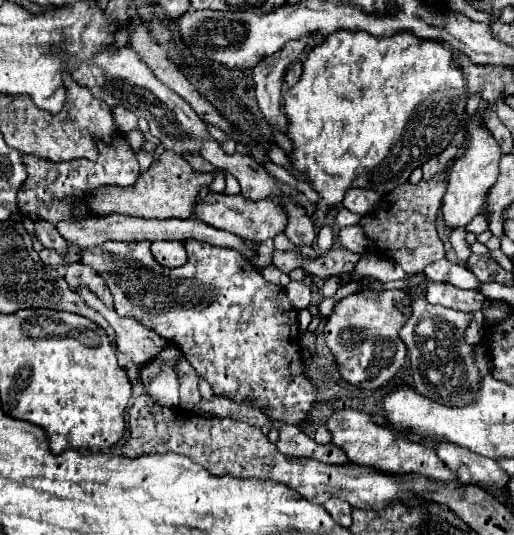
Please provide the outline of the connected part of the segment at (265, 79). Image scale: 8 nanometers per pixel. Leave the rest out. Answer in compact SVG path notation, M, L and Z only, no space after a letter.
M310 33L310 35L304 35L300 39L288 41L280 51L276 51L270 57L264 57L252 69L258 107L262 109L266 121L280 127L282 131L286 131L286 123L284 123L286 119L284 119L284 113L280 109L280 101L282 101L280 89L282 89L284 71L290 63L294 63L302 57L306 47L314 47L316 43L322 43L324 39L326 39L326 35L322 35L322 33Z

